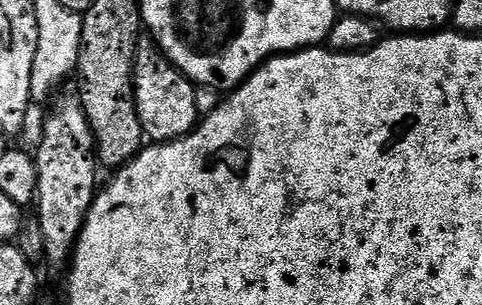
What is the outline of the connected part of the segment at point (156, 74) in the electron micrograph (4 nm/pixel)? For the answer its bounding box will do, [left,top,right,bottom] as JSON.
[133,38,199,143]

